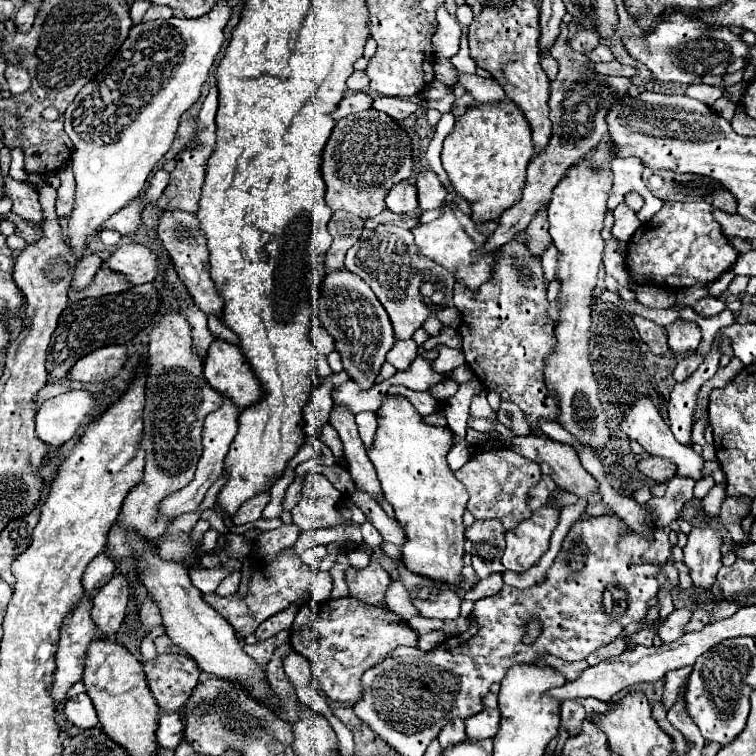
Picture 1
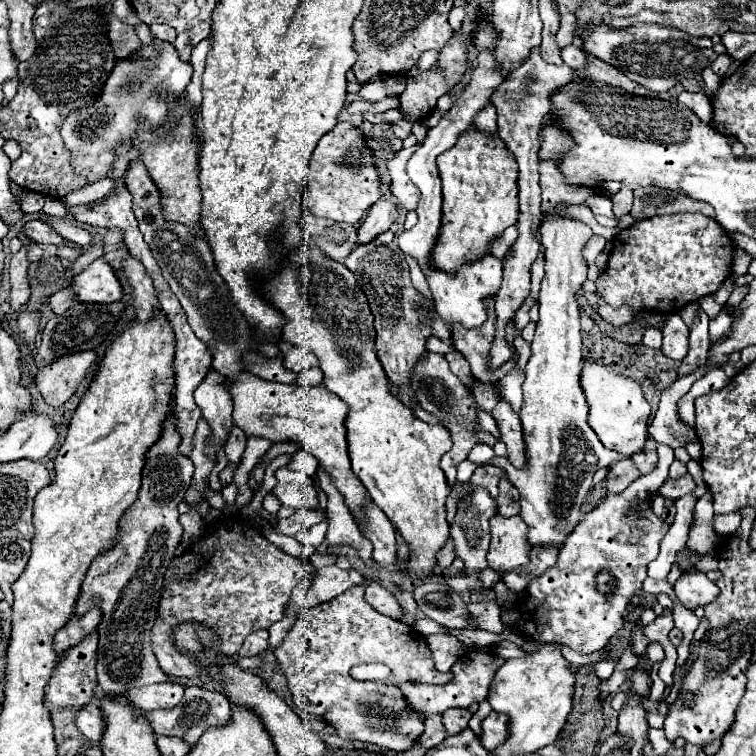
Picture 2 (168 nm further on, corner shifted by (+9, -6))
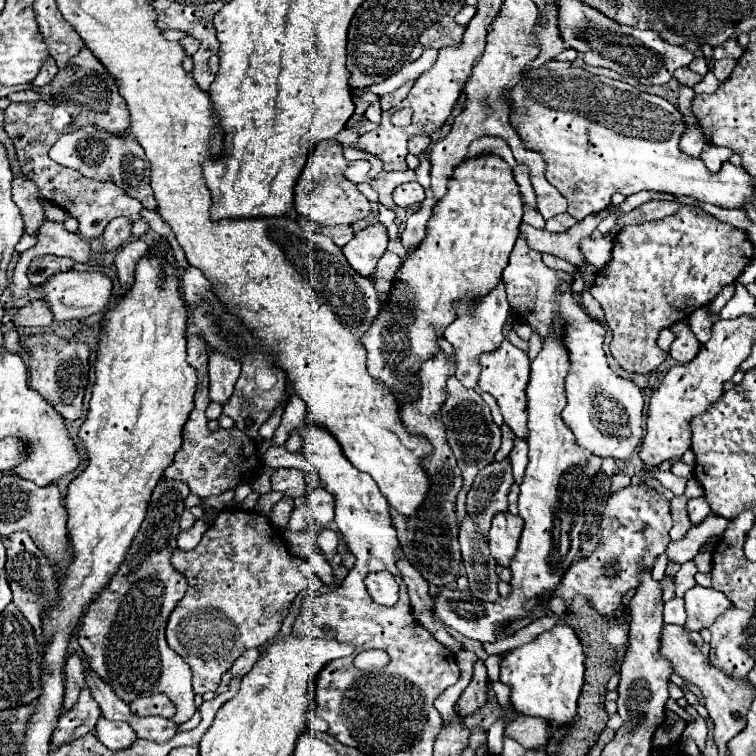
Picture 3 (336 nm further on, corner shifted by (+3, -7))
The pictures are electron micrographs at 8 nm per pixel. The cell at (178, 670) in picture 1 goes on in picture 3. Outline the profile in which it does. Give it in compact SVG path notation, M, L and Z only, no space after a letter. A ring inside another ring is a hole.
M152 694L146 698L138 698L130 702L130 708L138 716L166 716L172 718L176 714L176 706L164 694Z

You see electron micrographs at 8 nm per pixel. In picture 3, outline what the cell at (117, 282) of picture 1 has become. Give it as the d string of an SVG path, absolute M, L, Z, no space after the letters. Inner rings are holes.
M40 298L30 300L14 316L14 324L18 326L50 326L52 322L52 312L48 312L48 304L44 304L44 300Z

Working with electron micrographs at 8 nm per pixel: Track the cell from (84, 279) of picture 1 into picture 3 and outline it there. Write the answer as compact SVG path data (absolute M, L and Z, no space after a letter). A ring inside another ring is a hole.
M114 218L102 234L104 236L104 242L102 242L104 252L114 252L124 242L128 242L130 240L130 228L132 228L132 224L126 218Z

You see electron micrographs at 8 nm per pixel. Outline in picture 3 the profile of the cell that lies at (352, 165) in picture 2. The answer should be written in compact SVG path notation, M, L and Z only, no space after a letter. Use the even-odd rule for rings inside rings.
M324 140L314 150L312 156L296 184L296 212L304 218L310 218L316 224L334 226L334 224L354 224L358 220L368 218L372 212L370 202L364 194L360 194L358 186L344 178L344 170L348 168L348 160L342 154L344 146L338 140Z

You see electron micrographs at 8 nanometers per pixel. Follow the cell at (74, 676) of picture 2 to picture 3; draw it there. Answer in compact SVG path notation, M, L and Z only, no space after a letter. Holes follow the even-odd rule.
M84 686L80 690L78 702L72 706L72 710L60 714L56 730L52 732L52 744L62 746L74 738L80 738L80 736L92 732L98 718L100 718L100 708L92 700L92 690L88 690Z

